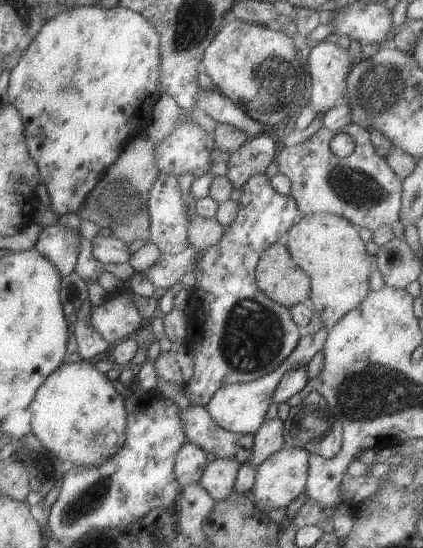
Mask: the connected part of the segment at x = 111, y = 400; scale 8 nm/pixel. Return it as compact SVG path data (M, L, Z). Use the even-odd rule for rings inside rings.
M74 356L72 360L56 366L44 382L36 388L34 398L27 407L30 412L29 425L32 434L40 440L49 453L61 462L70 462L70 465L78 466L100 466L108 458L114 456L125 441L124 430L126 428L126 411L122 396L112 386L104 373L95 366L94 361L79 359Z

